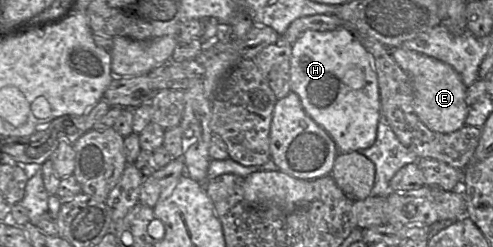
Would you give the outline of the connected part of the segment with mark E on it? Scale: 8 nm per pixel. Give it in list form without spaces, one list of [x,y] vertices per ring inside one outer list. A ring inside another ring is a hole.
[[[401,47],[390,49],[391,56],[409,76],[413,86],[413,107],[419,120],[430,130],[451,133],[465,125],[470,106],[465,102],[466,89],[461,76],[449,64]]]

